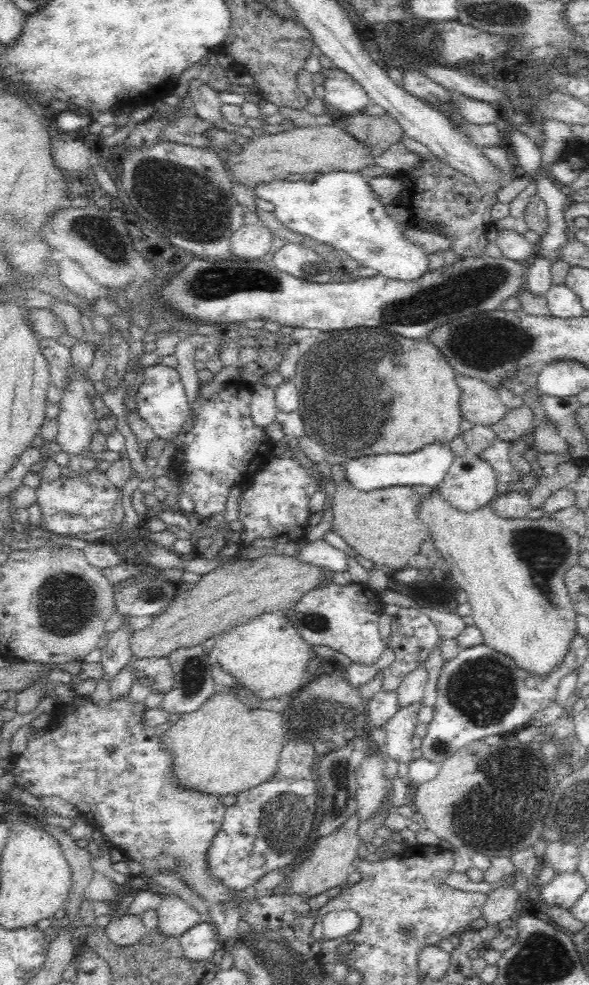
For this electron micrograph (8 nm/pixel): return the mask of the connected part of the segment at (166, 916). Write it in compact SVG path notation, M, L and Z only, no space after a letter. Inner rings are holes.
M162 894L157 915L156 929L166 936L179 937L182 932L201 921L201 914L175 894Z

